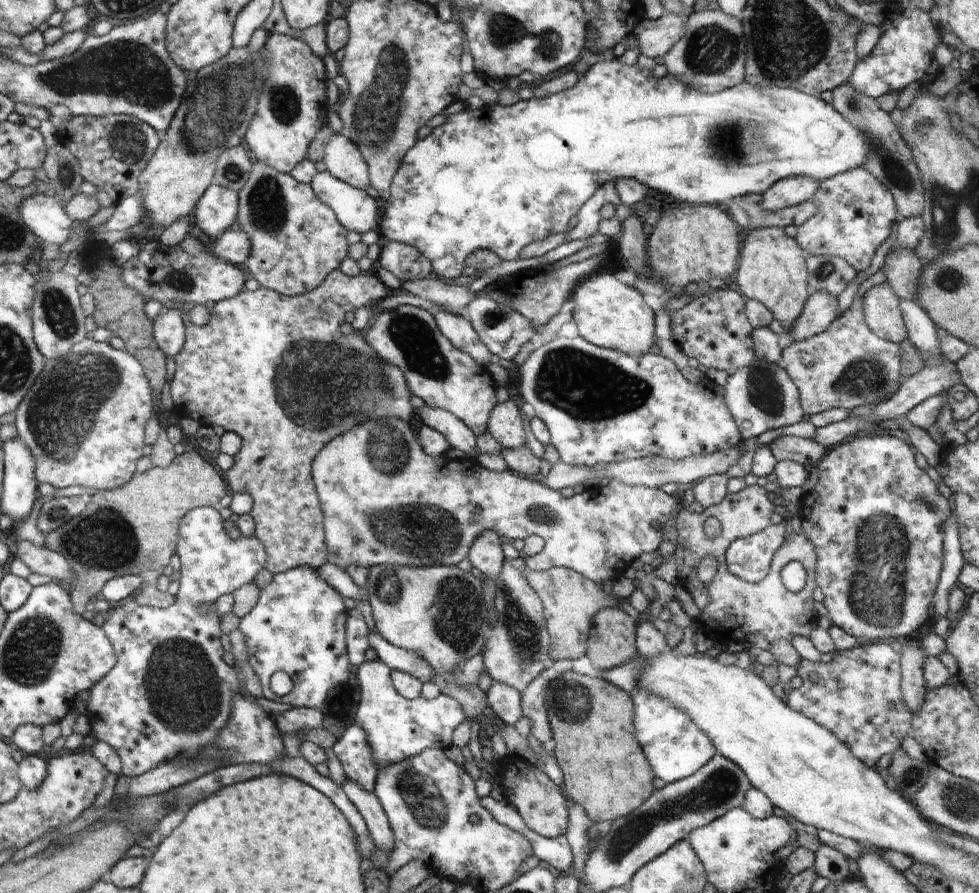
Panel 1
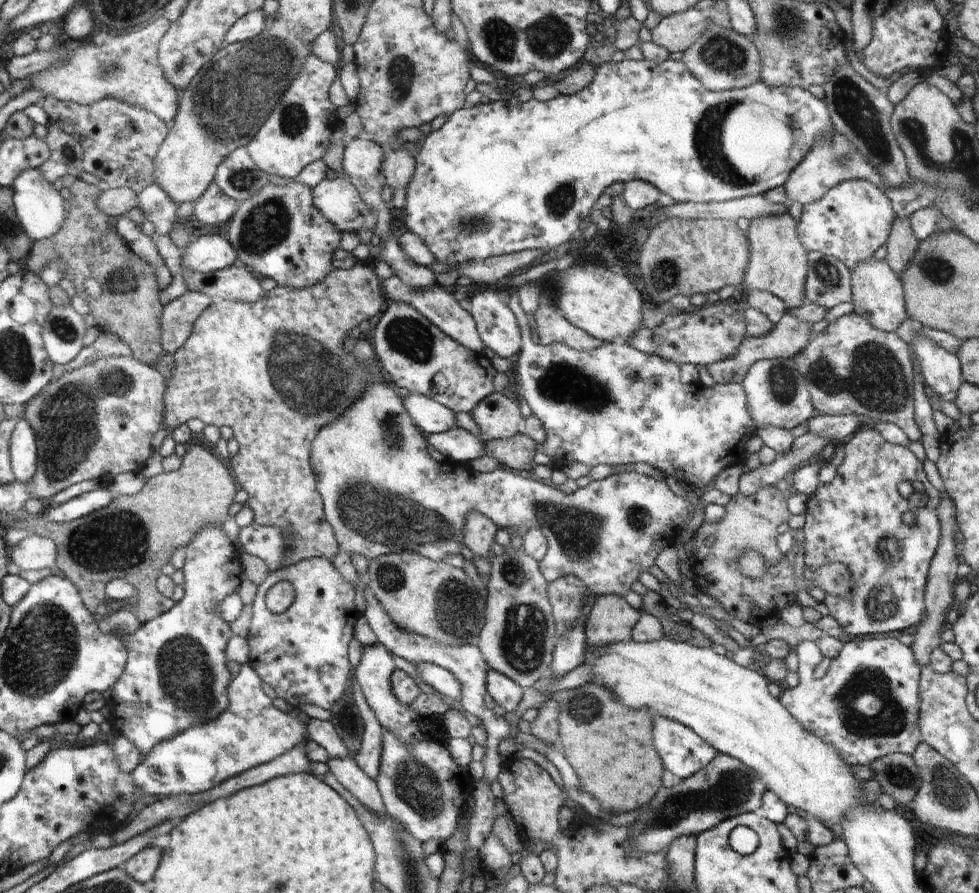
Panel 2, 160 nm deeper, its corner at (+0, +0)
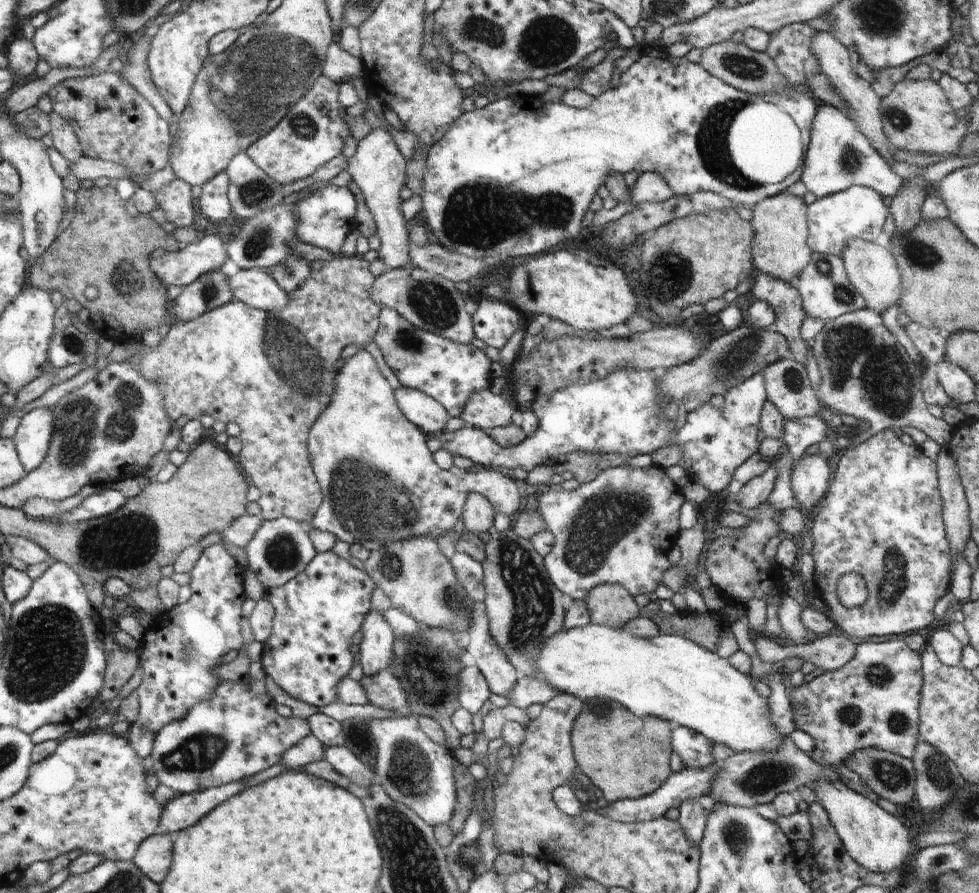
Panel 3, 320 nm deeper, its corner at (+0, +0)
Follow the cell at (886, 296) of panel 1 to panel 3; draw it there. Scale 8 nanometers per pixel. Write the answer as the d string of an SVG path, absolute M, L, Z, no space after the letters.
M852 239L842 251L843 265L852 286L862 295L868 309L882 314L888 307L898 304L901 297L901 278L893 254L888 248L862 239Z

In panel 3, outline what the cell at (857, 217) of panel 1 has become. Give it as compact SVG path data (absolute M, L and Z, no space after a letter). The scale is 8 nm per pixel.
M852 185L846 190L819 198L807 206L807 225L809 235L807 245L811 252L841 256L843 248L852 239L875 242L882 232L883 224L888 216L882 195L870 187Z

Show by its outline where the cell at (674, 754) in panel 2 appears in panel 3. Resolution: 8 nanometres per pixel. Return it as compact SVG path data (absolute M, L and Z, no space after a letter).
M677 726L672 731L671 747L677 752L688 769L701 769L715 761L712 758L711 744L702 733L691 728Z

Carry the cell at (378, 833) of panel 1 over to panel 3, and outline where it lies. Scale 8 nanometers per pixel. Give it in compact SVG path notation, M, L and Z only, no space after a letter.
M344 744L342 746L327 746L323 747L323 758L326 759L336 772L348 777L353 783L361 787L367 787L373 779L375 772L362 764L351 750Z

